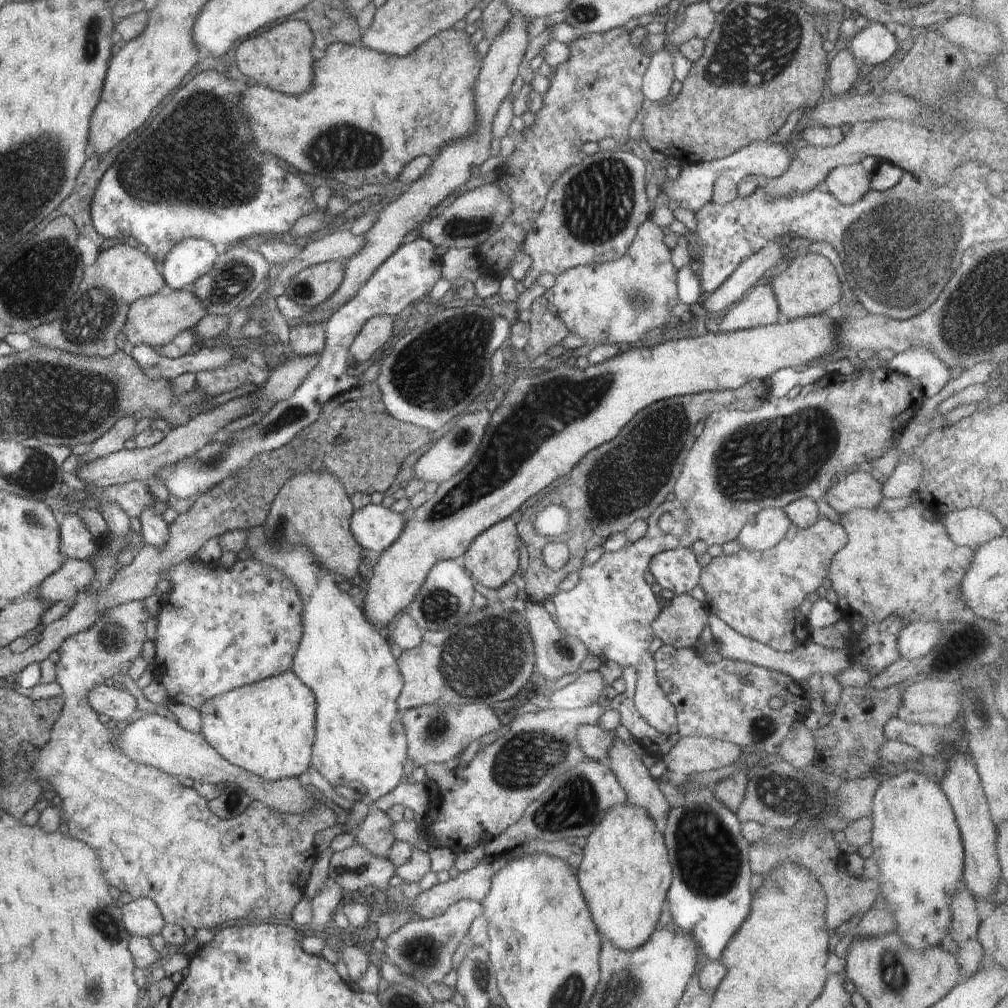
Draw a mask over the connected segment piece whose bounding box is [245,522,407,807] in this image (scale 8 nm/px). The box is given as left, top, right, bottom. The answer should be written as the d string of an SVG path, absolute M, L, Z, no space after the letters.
M249 522L246 528L248 540L245 549L252 560L268 562L278 570L284 570L284 576L298 584L302 596L302 636L294 654L291 670L305 684L314 690L316 696L315 740L311 754L311 766L322 774L322 778L334 788L334 792L350 802L362 802L370 807L381 796L388 794L400 784L404 764L407 761L407 740L403 722L398 718L397 700L403 687L397 660L390 651L391 641L385 640L375 625L357 606L348 591L336 582L334 572L318 568L320 562L314 562L310 550L304 546L294 550L272 548L264 542L262 523Z

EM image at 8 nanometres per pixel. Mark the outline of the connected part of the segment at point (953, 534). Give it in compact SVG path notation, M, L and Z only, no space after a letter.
M964 508L940 516L948 538L954 544L977 549L1002 534L1002 526L994 520L990 512L982 508Z

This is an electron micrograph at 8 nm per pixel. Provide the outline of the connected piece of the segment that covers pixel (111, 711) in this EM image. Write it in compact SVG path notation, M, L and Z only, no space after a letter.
M105 684L94 686L88 694L88 702L97 714L106 714L111 724L132 718L136 712L136 699L129 691Z

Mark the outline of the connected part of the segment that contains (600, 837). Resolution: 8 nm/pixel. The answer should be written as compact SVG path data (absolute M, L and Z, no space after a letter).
M628 802L608 810L588 836L576 876L602 938L626 952L650 940L673 874L663 834L646 810Z

